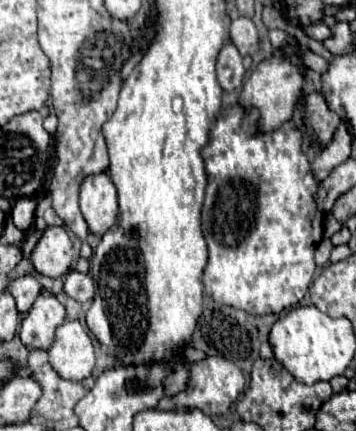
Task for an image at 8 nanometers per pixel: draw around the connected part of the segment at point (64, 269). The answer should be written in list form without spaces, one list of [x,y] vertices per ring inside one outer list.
[[[54,226],[42,232],[38,244],[32,250],[30,262],[38,274],[48,278],[58,278],[68,274],[72,258],[74,250],[66,230]]]

